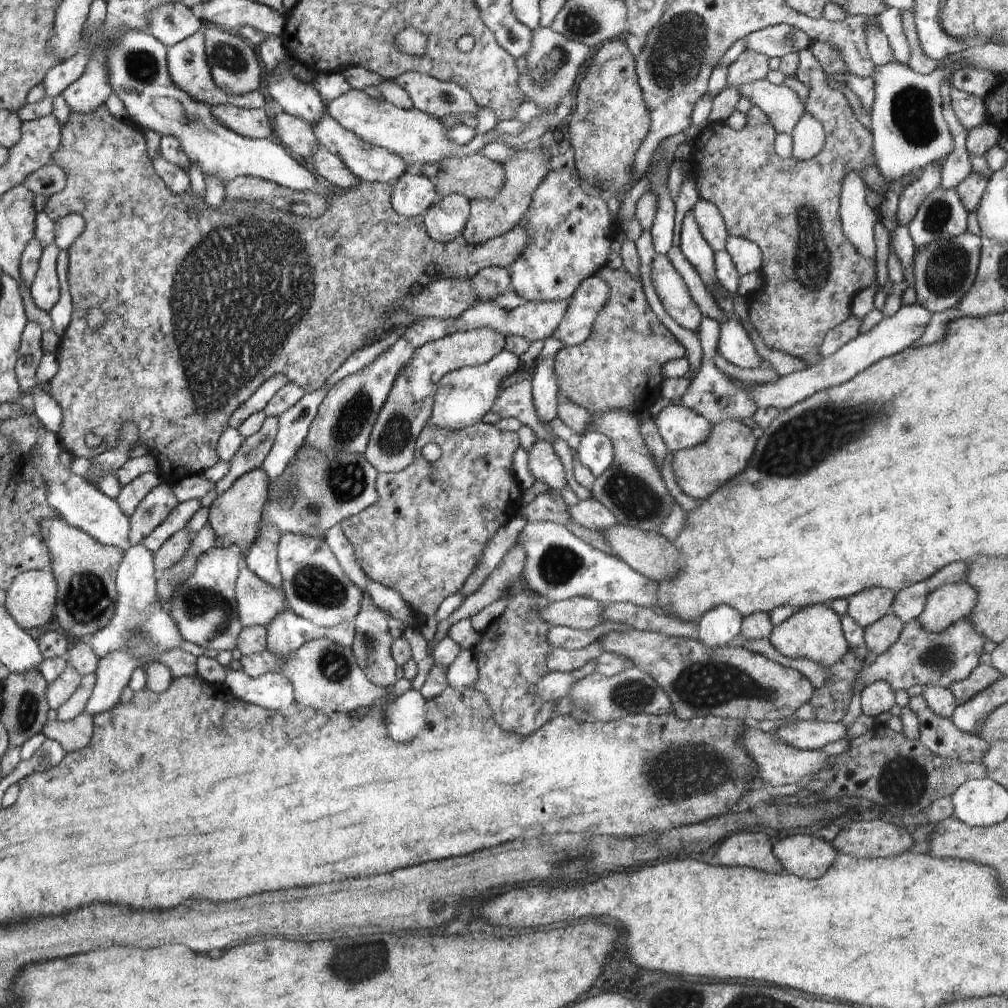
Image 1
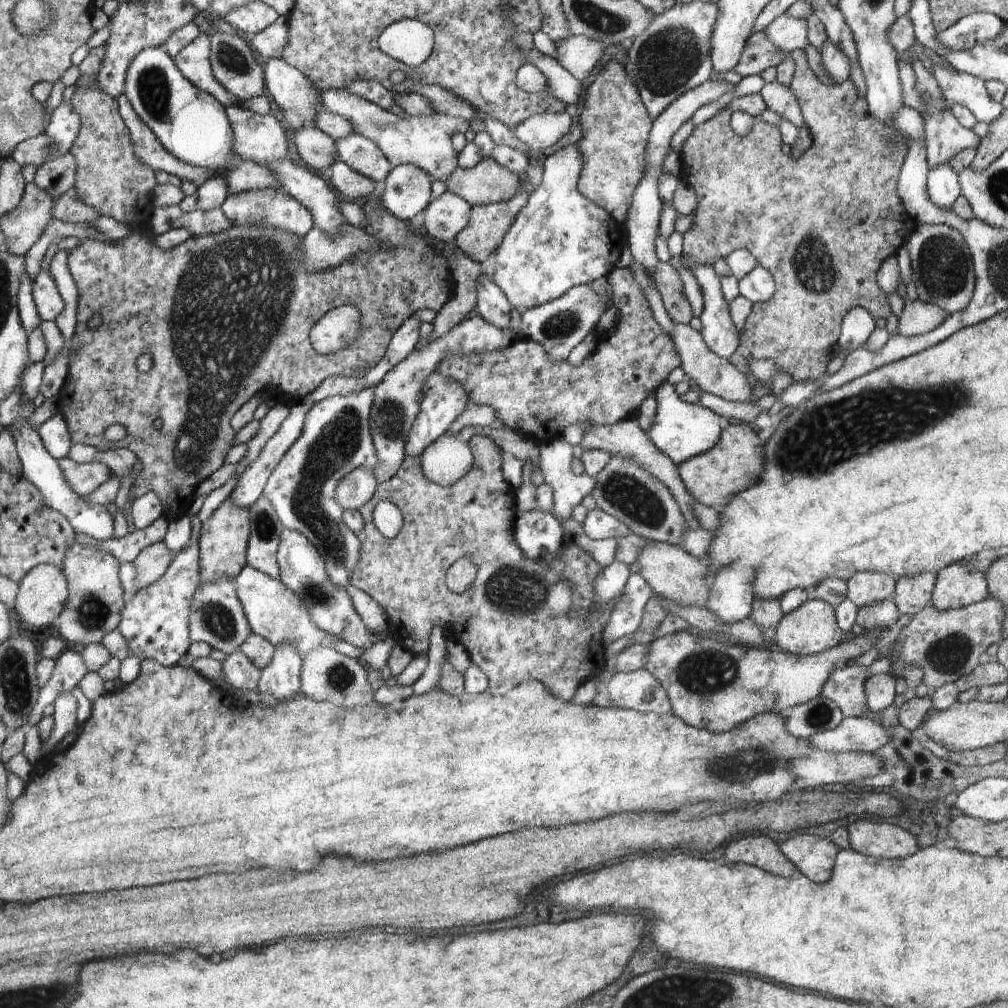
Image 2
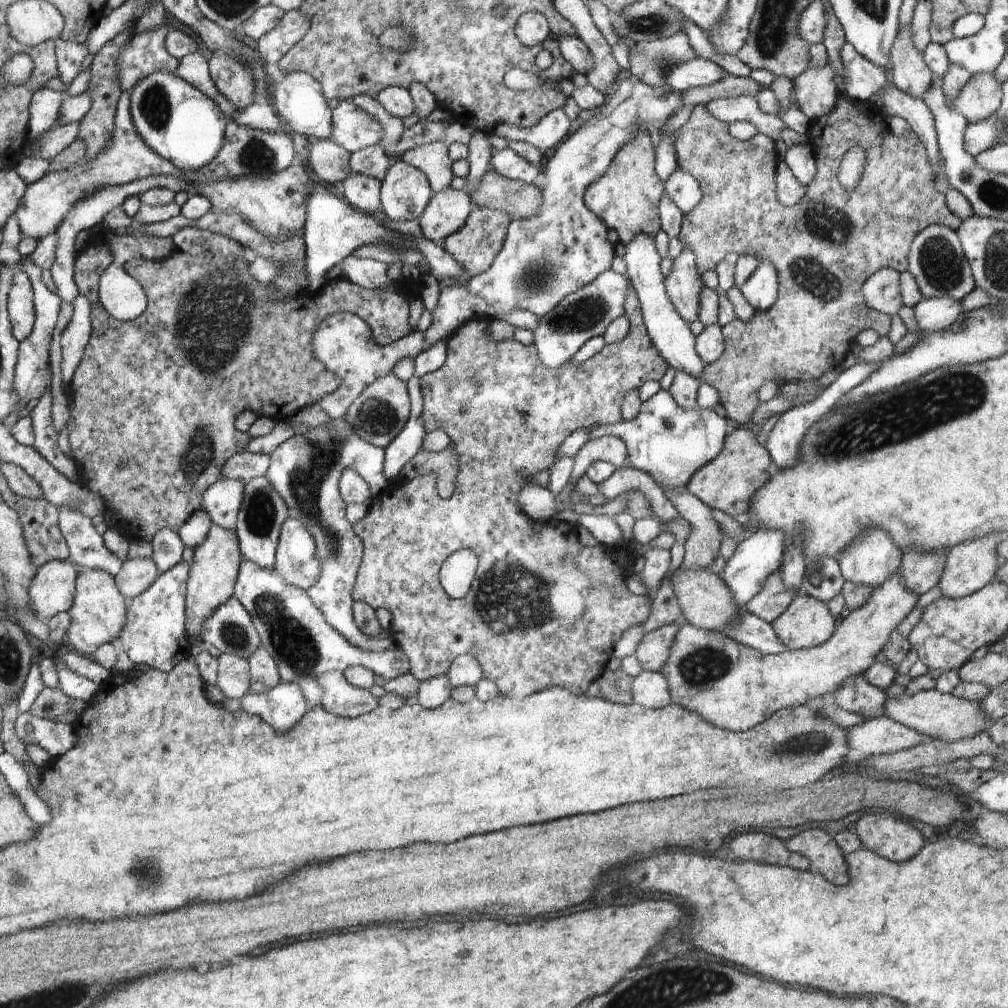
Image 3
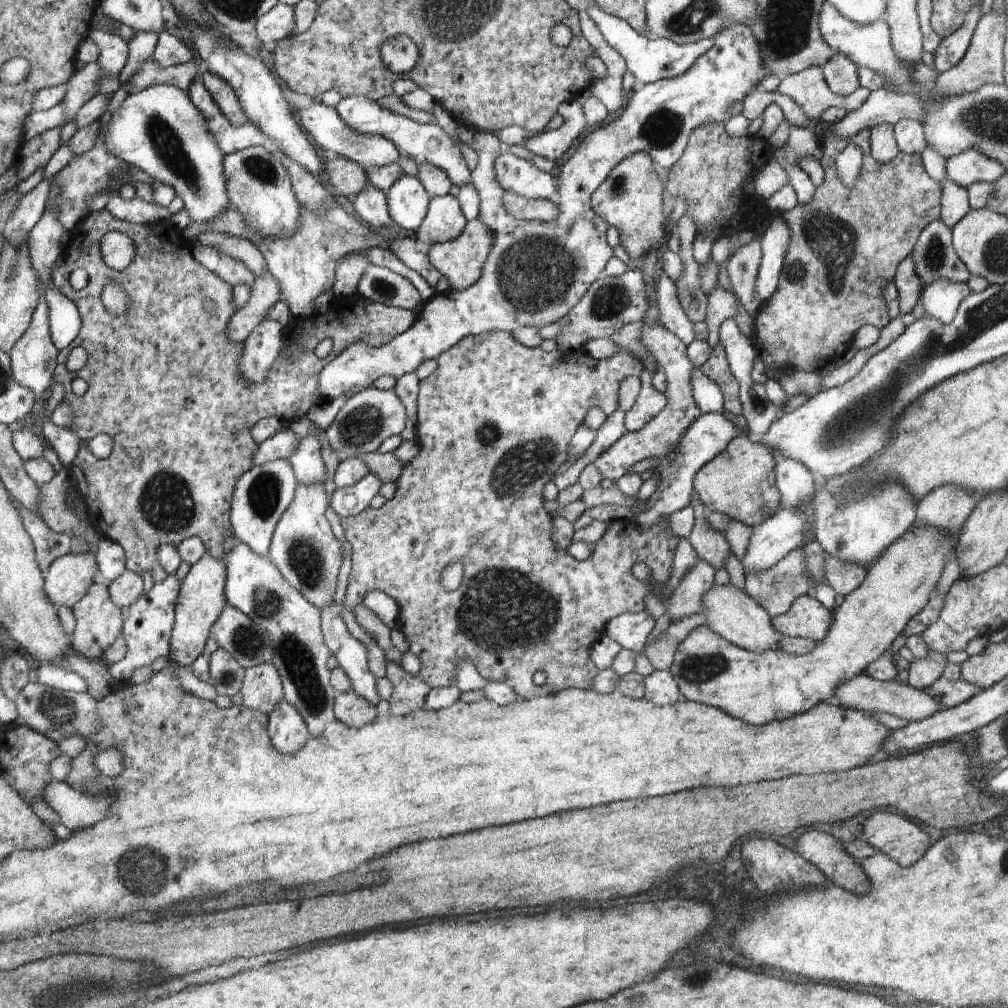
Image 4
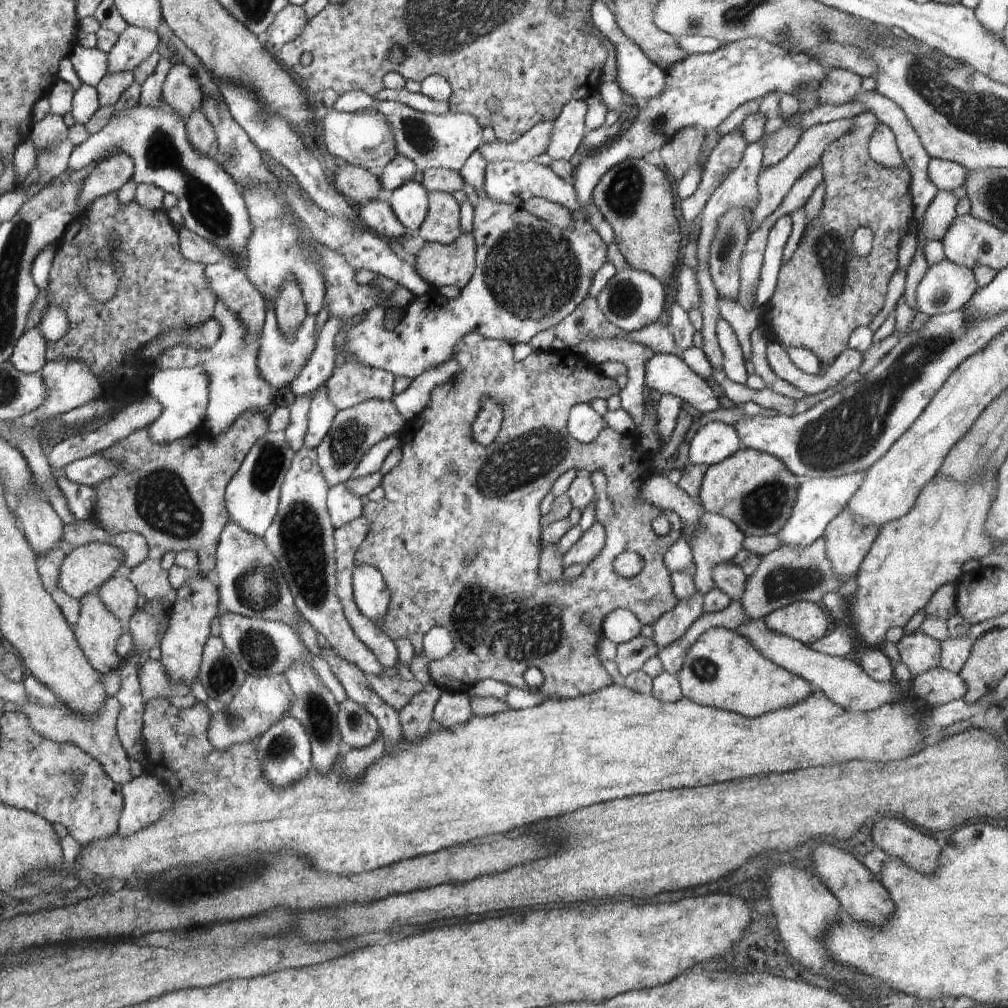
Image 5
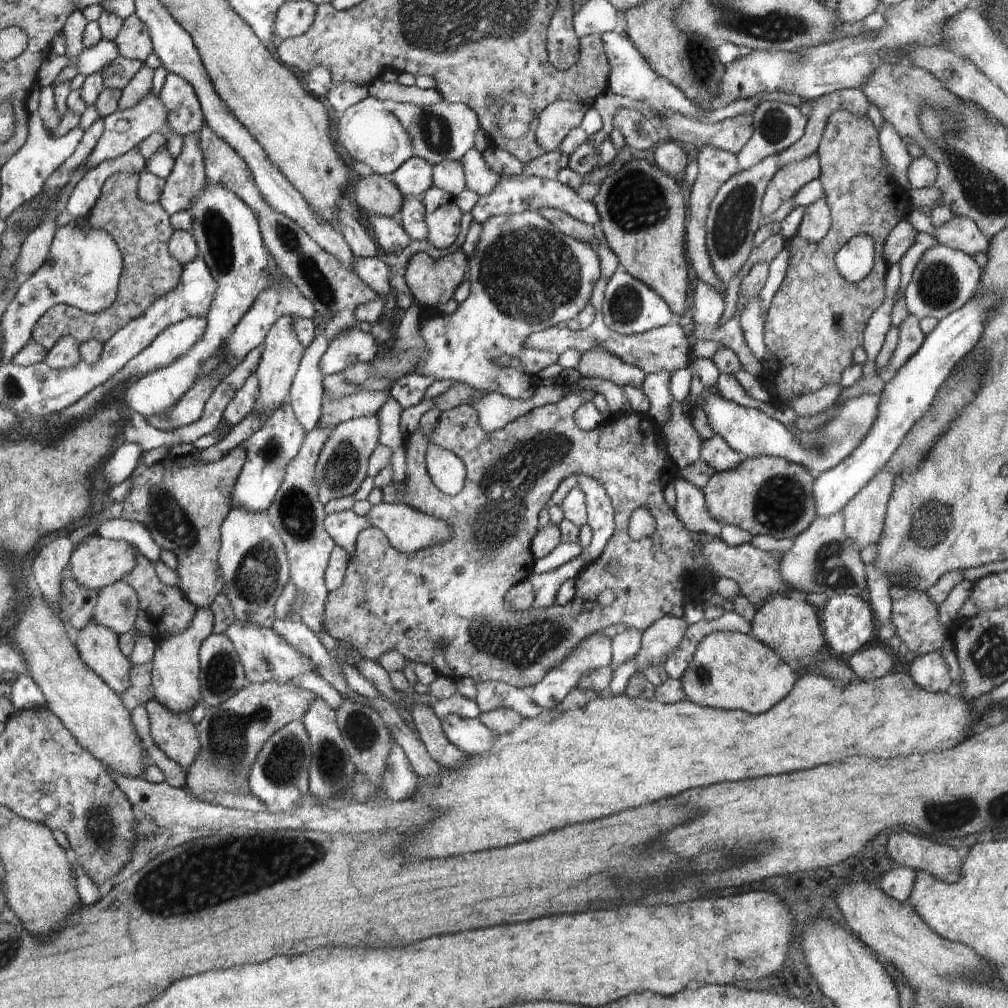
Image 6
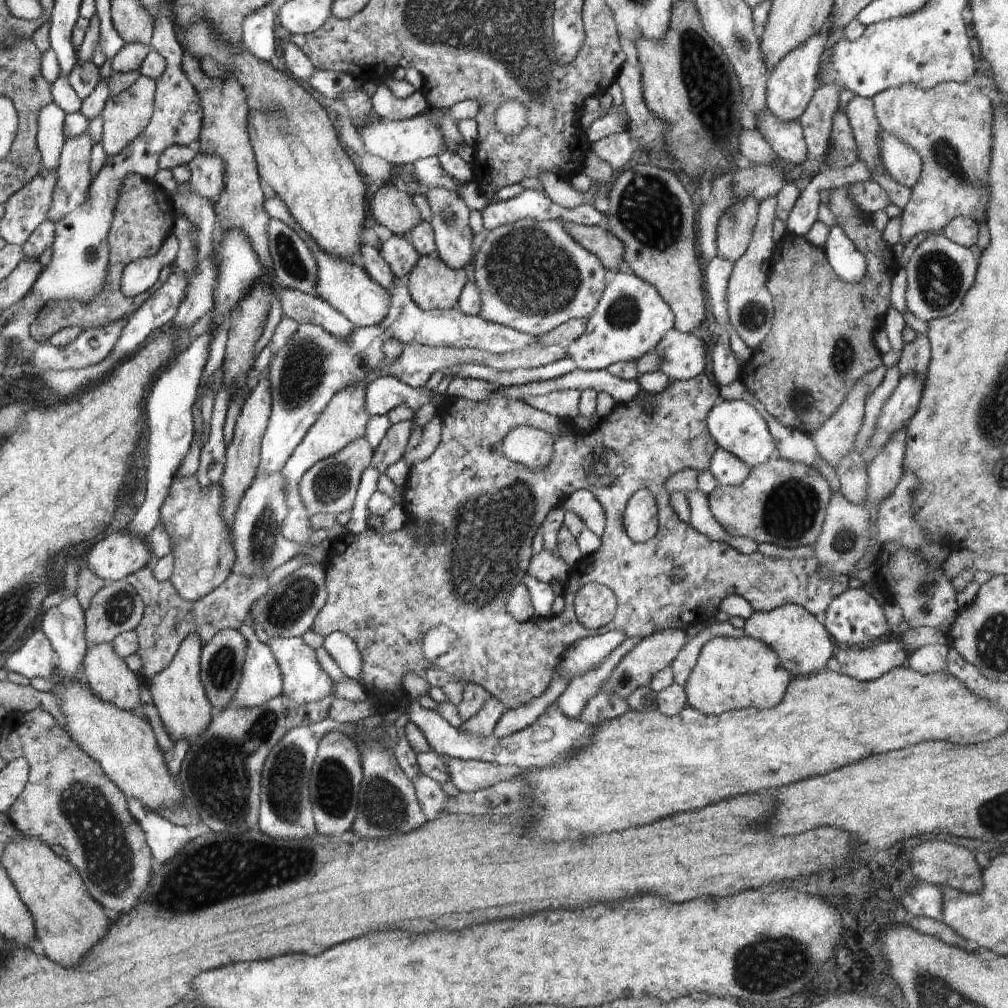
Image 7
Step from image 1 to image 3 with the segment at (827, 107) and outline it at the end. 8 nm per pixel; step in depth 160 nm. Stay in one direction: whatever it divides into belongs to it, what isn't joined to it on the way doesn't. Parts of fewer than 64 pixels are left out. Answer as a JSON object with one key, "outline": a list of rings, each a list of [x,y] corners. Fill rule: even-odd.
{"outline":[[[837,96],[832,112],[811,120],[807,137],[817,172],[805,187],[804,198],[790,208],[782,206],[776,196],[778,156],[775,141],[770,136],[759,133],[748,141],[736,140],[729,134],[728,124],[718,120],[707,105],[697,105],[676,138],[679,168],[698,182],[702,192],[700,204],[684,214],[679,235],[683,248],[690,248],[696,256],[698,274],[715,271],[726,254],[736,252],[738,256],[752,254],[760,262],[770,260],[778,278],[774,305],[768,310],[756,310],[748,321],[736,318],[726,324],[723,327],[724,354],[708,364],[702,374],[702,383],[710,384],[718,392],[719,402],[732,424],[744,425],[752,420],[760,403],[760,388],[766,382],[775,380],[780,387],[790,382],[818,382],[840,370],[860,332],[873,329],[880,337],[888,336],[891,317],[866,304],[862,294],[864,282],[880,268],[889,267],[899,274],[907,271],[910,244],[926,226],[937,223],[957,231],[962,224],[962,220],[948,209],[945,194],[934,188],[934,172],[918,136],[913,131],[904,136],[892,134],[877,101]],[[854,146],[866,152],[866,163],[856,190],[848,192],[842,188],[838,172],[844,154]]]}

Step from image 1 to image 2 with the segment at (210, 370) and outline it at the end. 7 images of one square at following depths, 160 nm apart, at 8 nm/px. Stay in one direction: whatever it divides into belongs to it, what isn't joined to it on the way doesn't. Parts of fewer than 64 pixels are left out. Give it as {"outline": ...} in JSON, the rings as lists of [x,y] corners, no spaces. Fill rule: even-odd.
{"outline":[[[92,81],[89,85],[76,86],[76,92],[69,100],[74,110],[80,115],[81,125],[78,136],[74,139],[70,152],[74,155],[77,162],[77,179],[75,182],[76,196],[89,208],[95,208],[101,215],[123,222],[131,228],[131,234],[122,240],[108,240],[106,242],[94,239],[82,239],[81,244],[75,249],[68,248],[68,268],[76,283],[79,299],[77,302],[77,325],[75,326],[75,334],[80,341],[78,352],[70,360],[68,369],[69,377],[66,379],[64,386],[59,390],[59,409],[68,425],[68,432],[73,443],[80,442],[88,446],[94,446],[98,450],[116,450],[116,448],[128,448],[136,454],[138,461],[141,462],[141,469],[135,476],[133,485],[129,489],[129,499],[137,499],[146,493],[154,493],[160,499],[162,505],[161,517],[168,522],[188,514],[189,506],[195,498],[195,489],[204,482],[212,473],[215,473],[224,463],[227,452],[235,445],[235,436],[237,431],[231,425],[231,418],[236,414],[239,408],[242,408],[256,393],[273,393],[286,396],[286,403],[290,404],[294,400],[309,395],[315,391],[322,382],[330,377],[356,377],[360,372],[366,372],[371,369],[377,362],[382,360],[386,354],[392,335],[398,330],[398,327],[409,317],[414,315],[418,310],[428,308],[428,310],[439,311],[439,308],[448,302],[454,295],[455,282],[452,278],[452,272],[449,270],[445,258],[434,250],[423,238],[414,236],[406,226],[407,221],[399,221],[392,213],[383,214],[374,203],[362,206],[368,213],[369,225],[363,229],[371,235],[374,235],[381,242],[382,248],[372,256],[365,254],[352,255],[350,258],[342,261],[342,263],[332,268],[332,270],[324,270],[316,272],[316,274],[308,275],[301,263],[299,244],[303,237],[295,237],[286,233],[280,233],[277,229],[267,229],[258,225],[236,226],[234,224],[227,231],[222,231],[215,235],[206,235],[203,237],[190,237],[176,248],[163,251],[151,242],[152,226],[150,218],[151,210],[151,190],[158,185],[155,179],[156,173],[150,170],[149,166],[142,164],[135,156],[132,150],[129,128],[126,128],[121,114],[118,110],[118,103],[115,98],[109,94],[102,92],[102,89],[95,85]],[[214,260],[214,264],[212,264]],[[366,266],[366,268],[364,268]],[[208,296],[208,300],[206,300]],[[200,302],[218,302],[224,306],[202,306]],[[342,305],[355,306],[361,314],[361,336],[351,346],[338,351],[333,355],[319,355],[312,348],[309,334],[312,327],[326,314],[329,310],[341,307]],[[95,314],[101,314],[101,323],[98,328],[90,330],[86,328],[86,322]],[[220,316],[226,316],[226,320],[220,322]],[[230,340],[230,342],[228,342]],[[142,354],[150,354],[152,356],[152,368],[146,374],[140,374],[140,370],[136,368],[136,360]],[[154,422],[161,422],[160,428],[154,426]],[[112,424],[120,424],[125,428],[126,436],[119,441],[108,441],[104,437],[104,432],[108,426]]]}

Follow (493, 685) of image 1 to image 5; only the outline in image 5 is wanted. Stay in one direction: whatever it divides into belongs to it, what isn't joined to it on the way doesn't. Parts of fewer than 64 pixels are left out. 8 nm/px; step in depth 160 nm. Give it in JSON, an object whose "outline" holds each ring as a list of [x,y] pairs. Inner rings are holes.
{"outline":[[[468,333],[462,337],[455,346],[455,358],[458,361],[461,371],[451,379],[448,383],[436,387],[431,392],[431,400],[428,406],[419,414],[407,420],[405,425],[401,428],[401,451],[402,460],[388,473],[383,476],[381,486],[384,488],[385,496],[380,501],[369,501],[363,508],[363,514],[369,522],[369,531],[364,542],[355,554],[356,564],[369,564],[374,566],[376,570],[380,570],[383,580],[390,591],[390,602],[388,603],[388,612],[384,615],[381,621],[376,621],[374,624],[385,634],[390,636],[390,640],[398,640],[398,638],[406,637],[412,643],[415,656],[424,653],[424,638],[425,634],[432,627],[444,627],[450,631],[454,641],[454,650],[450,652],[446,658],[439,661],[428,661],[427,667],[431,676],[431,680],[436,683],[443,691],[450,692],[468,692],[478,681],[484,679],[494,679],[509,687],[516,687],[517,689],[531,690],[532,687],[526,683],[524,679],[524,672],[528,668],[538,668],[544,676],[544,682],[538,691],[542,691],[549,698],[560,699],[575,699],[590,693],[596,692],[601,688],[612,685],[612,677],[606,671],[605,667],[599,661],[596,654],[596,644],[600,637],[604,636],[602,623],[608,613],[616,610],[626,610],[630,612],[631,618],[638,620],[642,625],[653,627],[657,620],[678,604],[678,598],[673,591],[671,583],[671,572],[664,564],[664,557],[668,549],[682,536],[682,524],[680,517],[671,510],[664,511],[644,499],[641,499],[641,488],[645,482],[657,470],[654,463],[654,455],[652,447],[640,447],[638,431],[635,428],[634,434],[631,436],[622,435],[620,432],[606,426],[600,430],[600,434],[592,440],[592,442],[578,442],[568,432],[567,422],[569,419],[570,409],[580,403],[589,403],[594,399],[607,399],[609,396],[618,395],[619,389],[616,381],[604,375],[601,370],[593,365],[590,365],[578,355],[575,355],[568,349],[562,350],[548,350],[548,351],[532,351],[530,356],[523,359],[515,357],[514,347],[509,345],[509,342],[499,341],[496,339],[490,340],[478,333]],[[484,397],[496,397],[497,401],[505,408],[503,424],[501,432],[496,437],[494,442],[484,446],[473,438],[473,424],[478,414],[480,401]],[[568,470],[575,470],[577,472],[594,473],[600,471],[604,473],[608,486],[606,487],[607,495],[613,504],[613,519],[607,523],[605,528],[605,543],[604,548],[600,554],[596,556],[592,562],[589,562],[588,568],[583,570],[583,573],[574,581],[564,581],[560,579],[558,582],[544,585],[538,576],[540,555],[541,555],[541,512],[540,503],[542,499],[551,492],[554,481]],[[664,513],[667,516],[668,522],[671,524],[671,529],[665,536],[654,533],[652,529],[652,522]],[[468,550],[474,550],[474,558],[468,558]],[[632,551],[638,554],[643,561],[643,568],[636,576],[621,577],[616,575],[612,570],[612,563],[615,556],[621,552]],[[464,562],[464,564],[462,564]],[[468,562],[468,564],[466,564]],[[484,608],[484,610],[482,610]]]}

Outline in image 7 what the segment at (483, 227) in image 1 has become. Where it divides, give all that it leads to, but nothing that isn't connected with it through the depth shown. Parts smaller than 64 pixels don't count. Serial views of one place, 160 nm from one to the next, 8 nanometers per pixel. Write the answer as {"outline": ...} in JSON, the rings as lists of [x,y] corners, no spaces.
{"outline":[[[438,256],[420,257],[408,276],[408,292],[416,306],[423,311],[457,308],[459,296],[469,279],[464,271],[451,269]]]}

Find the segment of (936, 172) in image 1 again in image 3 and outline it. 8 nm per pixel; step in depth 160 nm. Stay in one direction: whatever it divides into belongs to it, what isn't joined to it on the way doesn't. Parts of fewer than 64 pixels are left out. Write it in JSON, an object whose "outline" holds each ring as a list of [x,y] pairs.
{"outline":[[[899,26],[898,36],[890,50],[890,64],[894,85],[904,94],[910,94],[914,100],[924,102],[924,94],[932,80],[932,70],[916,50],[916,40],[912,38],[911,26]]]}

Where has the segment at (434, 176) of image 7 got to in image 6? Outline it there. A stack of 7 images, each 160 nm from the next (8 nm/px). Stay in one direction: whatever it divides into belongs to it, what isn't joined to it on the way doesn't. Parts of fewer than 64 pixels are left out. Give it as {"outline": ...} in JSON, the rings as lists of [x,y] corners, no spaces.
{"outline":[[[416,156],[399,166],[391,175],[392,182],[404,197],[417,197],[433,185],[433,165]]]}

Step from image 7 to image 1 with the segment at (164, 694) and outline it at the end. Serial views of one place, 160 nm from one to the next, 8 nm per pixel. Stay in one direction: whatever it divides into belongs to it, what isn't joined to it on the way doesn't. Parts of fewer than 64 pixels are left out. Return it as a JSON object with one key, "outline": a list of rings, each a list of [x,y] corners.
{"outline":[[[261,468],[241,476],[224,494],[217,496],[209,507],[207,525],[214,531],[216,547],[237,546],[245,555],[258,536],[263,522],[270,481]]]}

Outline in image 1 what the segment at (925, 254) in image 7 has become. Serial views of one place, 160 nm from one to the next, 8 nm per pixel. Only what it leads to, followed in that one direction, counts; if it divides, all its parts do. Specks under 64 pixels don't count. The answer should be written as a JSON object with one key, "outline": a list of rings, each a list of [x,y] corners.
{"outline":[[[917,302],[913,305],[902,305],[897,313],[894,313],[890,318],[883,318],[870,332],[865,335],[858,335],[834,354],[822,358],[814,366],[779,376],[769,383],[745,385],[734,378],[730,378],[730,380],[749,393],[749,396],[757,404],[757,408],[767,409],[769,406],[774,406],[780,412],[785,411],[821,390],[840,386],[848,382],[851,378],[854,378],[855,374],[866,370],[866,368],[872,366],[875,362],[907,349],[924,334],[932,315],[933,313],[927,308],[920,306]]]}

